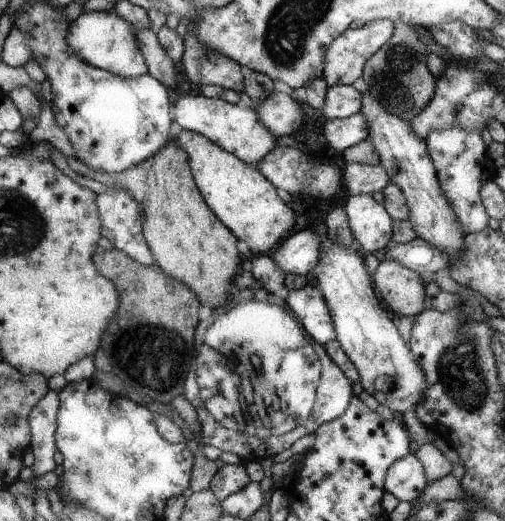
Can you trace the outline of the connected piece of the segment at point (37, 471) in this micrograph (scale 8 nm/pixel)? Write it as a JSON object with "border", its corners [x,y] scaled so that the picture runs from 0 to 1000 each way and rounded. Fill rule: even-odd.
{"border":[[[97,750],[57,797],[63,827],[61,862],[69,877],[69,887],[61,896],[67,904],[61,925],[95,904],[107,904],[113,896],[105,873],[113,866],[111,827],[117,783],[115,758],[107,750]]]}

